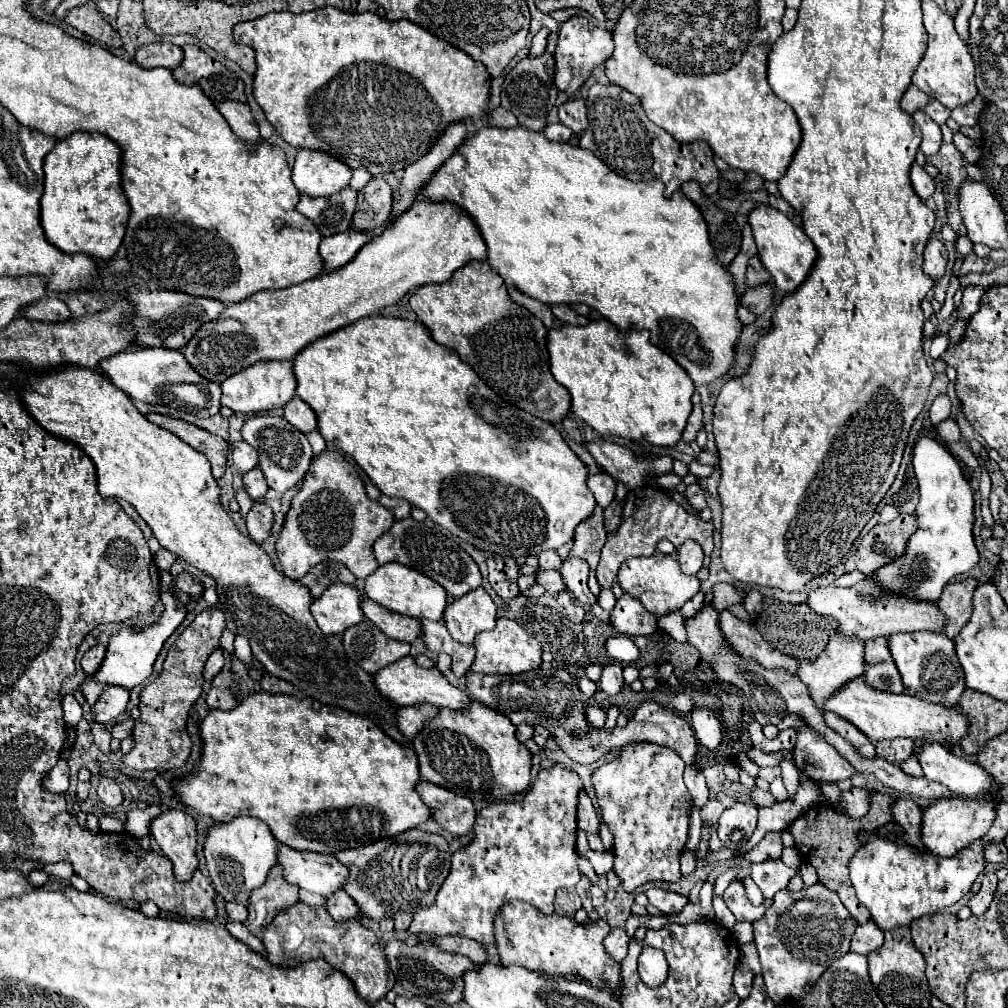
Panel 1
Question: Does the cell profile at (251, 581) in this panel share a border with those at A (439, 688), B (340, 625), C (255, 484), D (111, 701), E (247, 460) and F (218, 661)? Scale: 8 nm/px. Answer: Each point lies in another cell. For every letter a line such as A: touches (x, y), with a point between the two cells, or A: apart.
A: touches (382, 693)
B: touches (317, 622)
C: apart
D: apart
E: apart
F: apart

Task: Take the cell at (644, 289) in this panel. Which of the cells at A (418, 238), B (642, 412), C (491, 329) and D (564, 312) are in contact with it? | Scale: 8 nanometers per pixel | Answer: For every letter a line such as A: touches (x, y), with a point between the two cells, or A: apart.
A: touches (464, 214)
B: touches (653, 344)
C: touches (497, 273)
D: touches (560, 303)

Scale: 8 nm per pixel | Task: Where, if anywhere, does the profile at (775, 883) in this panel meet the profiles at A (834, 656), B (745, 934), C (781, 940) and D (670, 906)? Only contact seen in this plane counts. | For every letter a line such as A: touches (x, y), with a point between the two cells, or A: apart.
A: apart
B: apart
C: touches (778, 891)
D: apart

